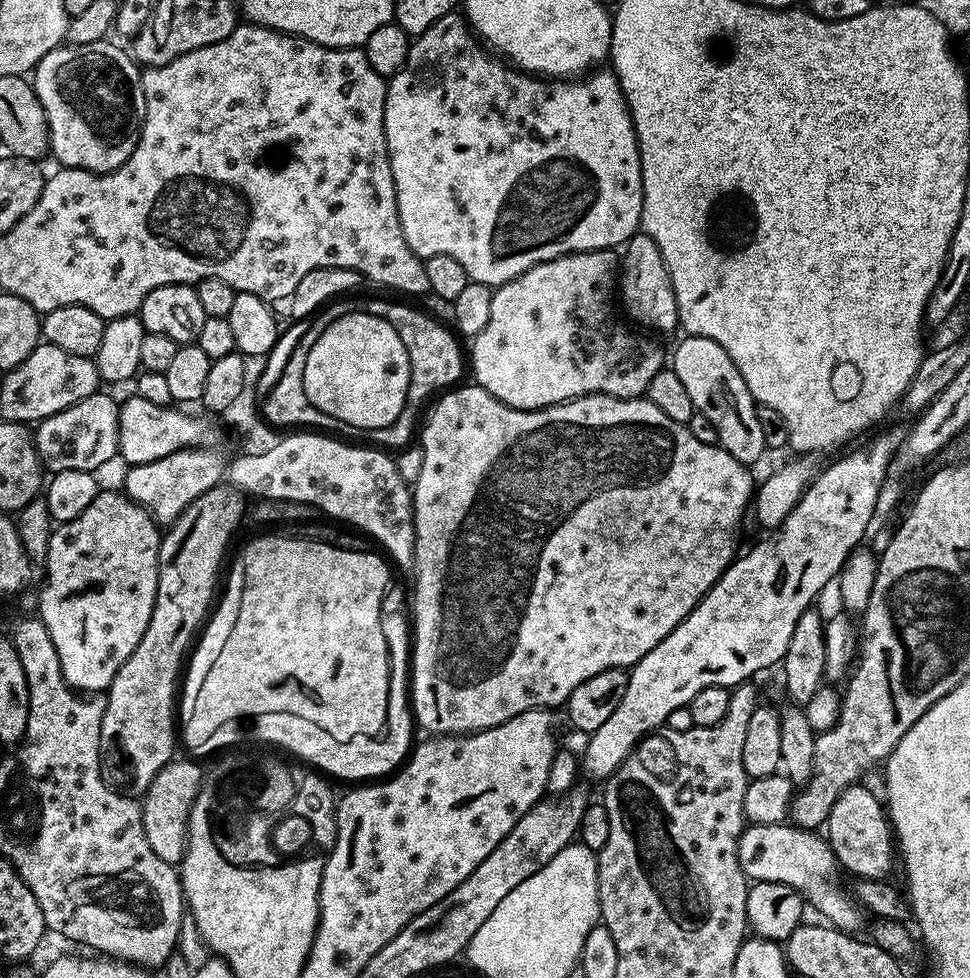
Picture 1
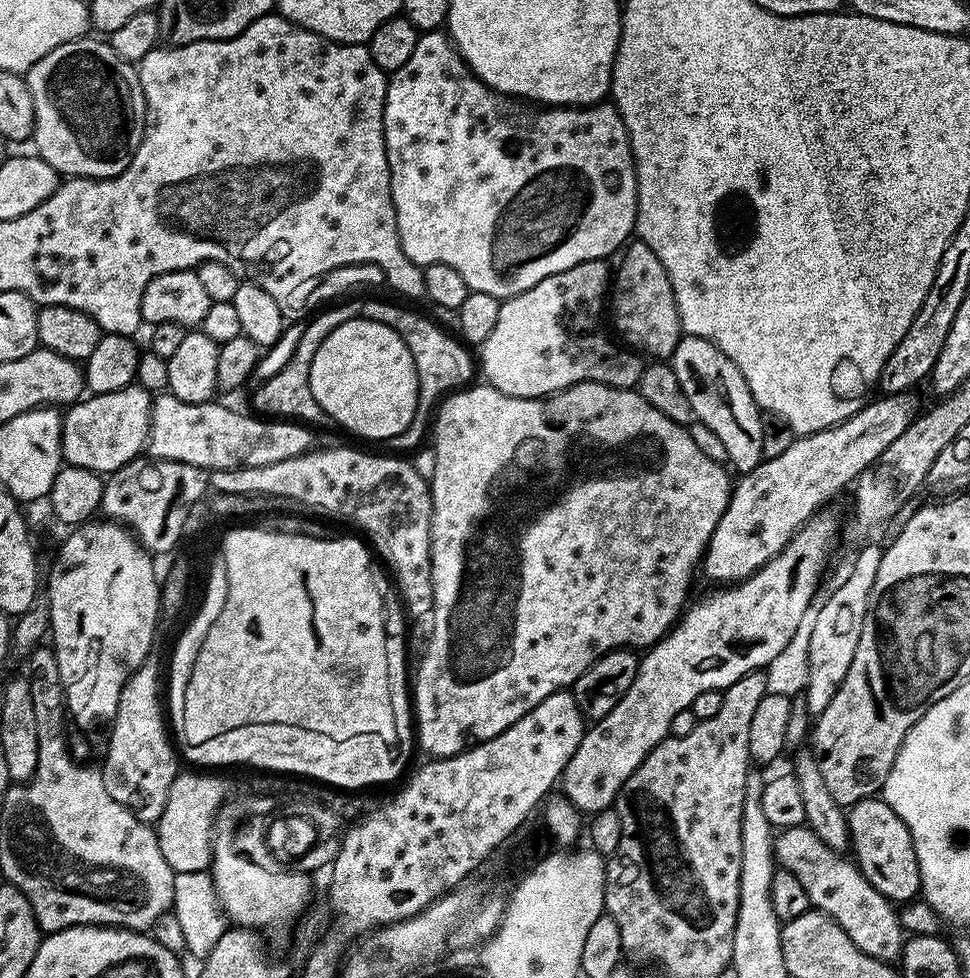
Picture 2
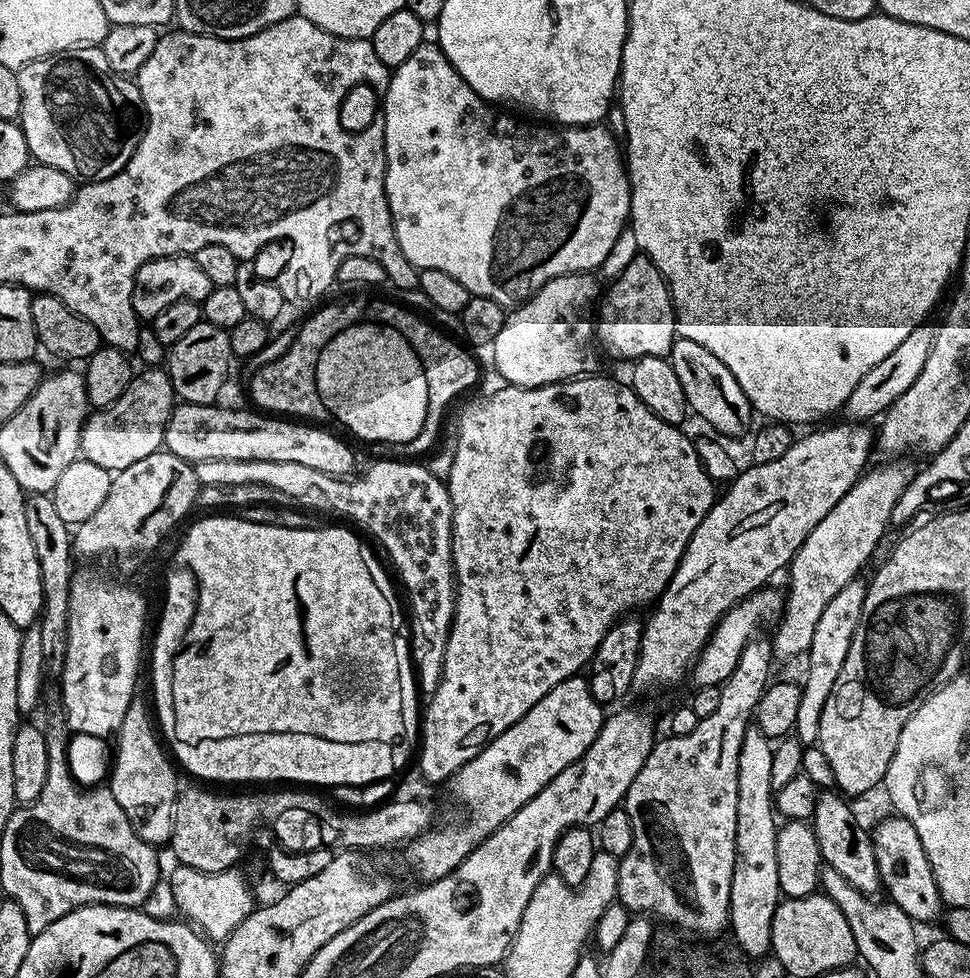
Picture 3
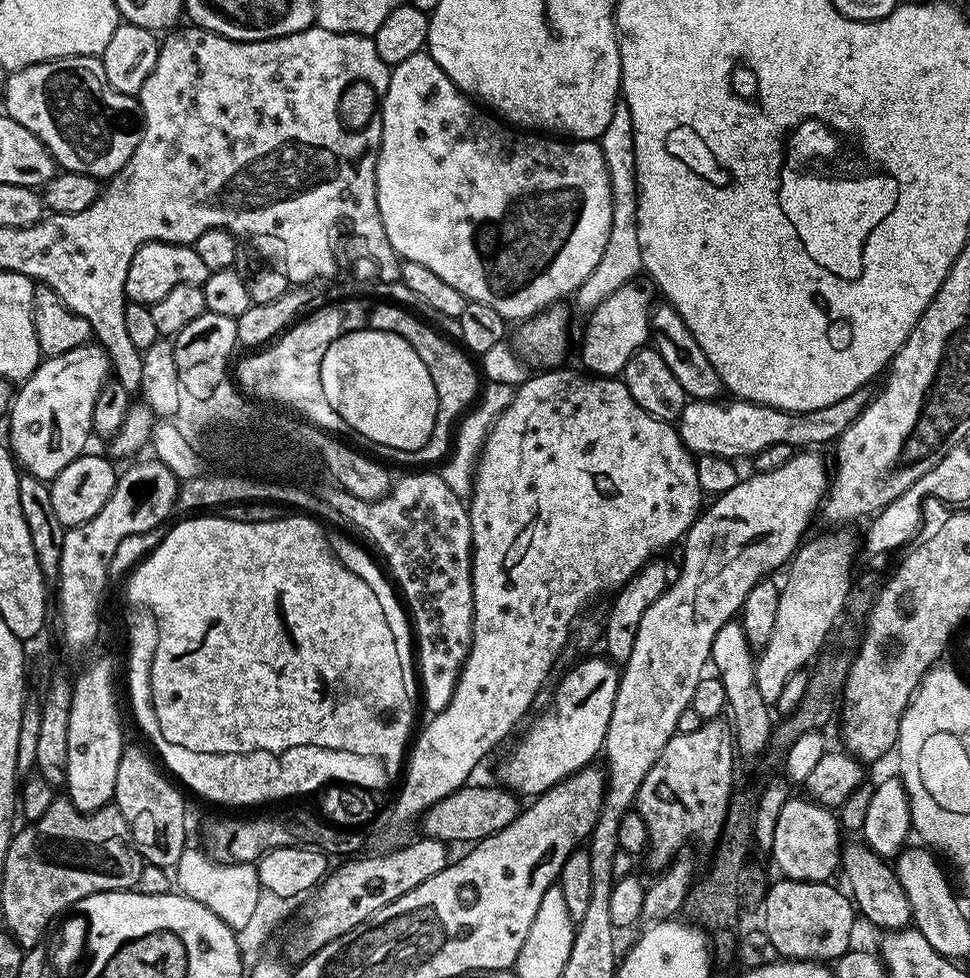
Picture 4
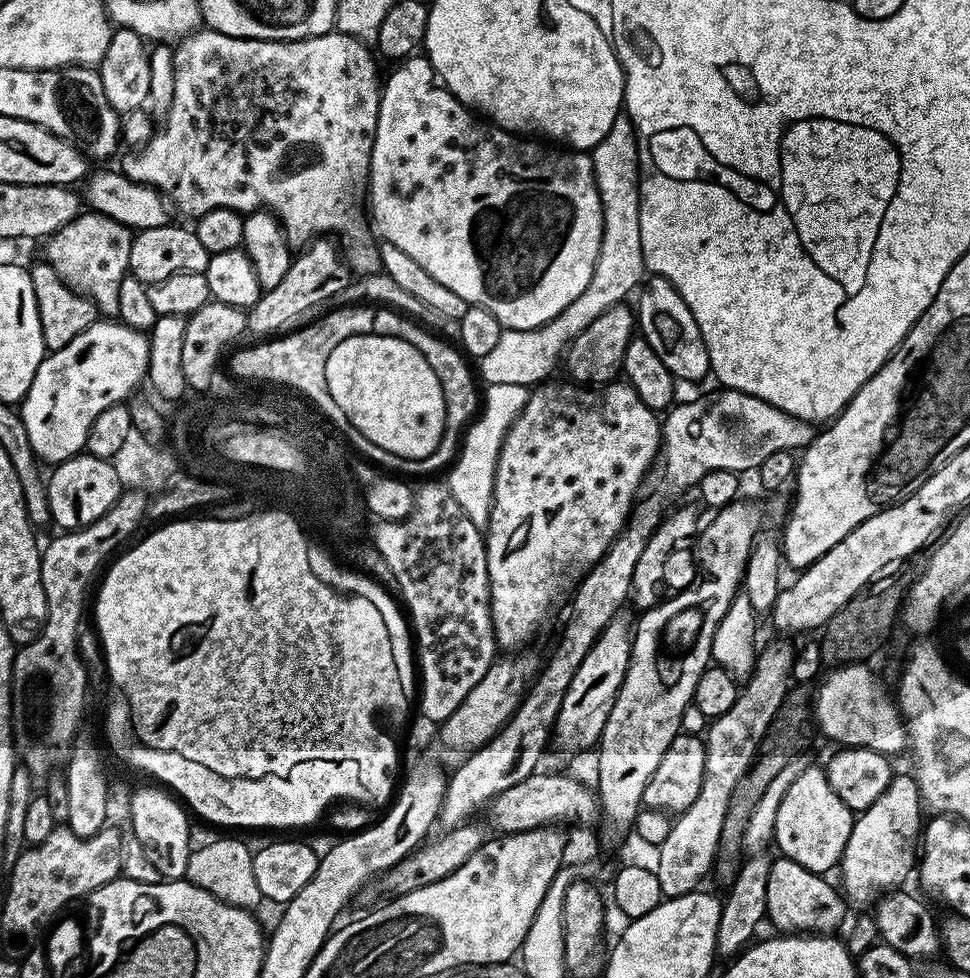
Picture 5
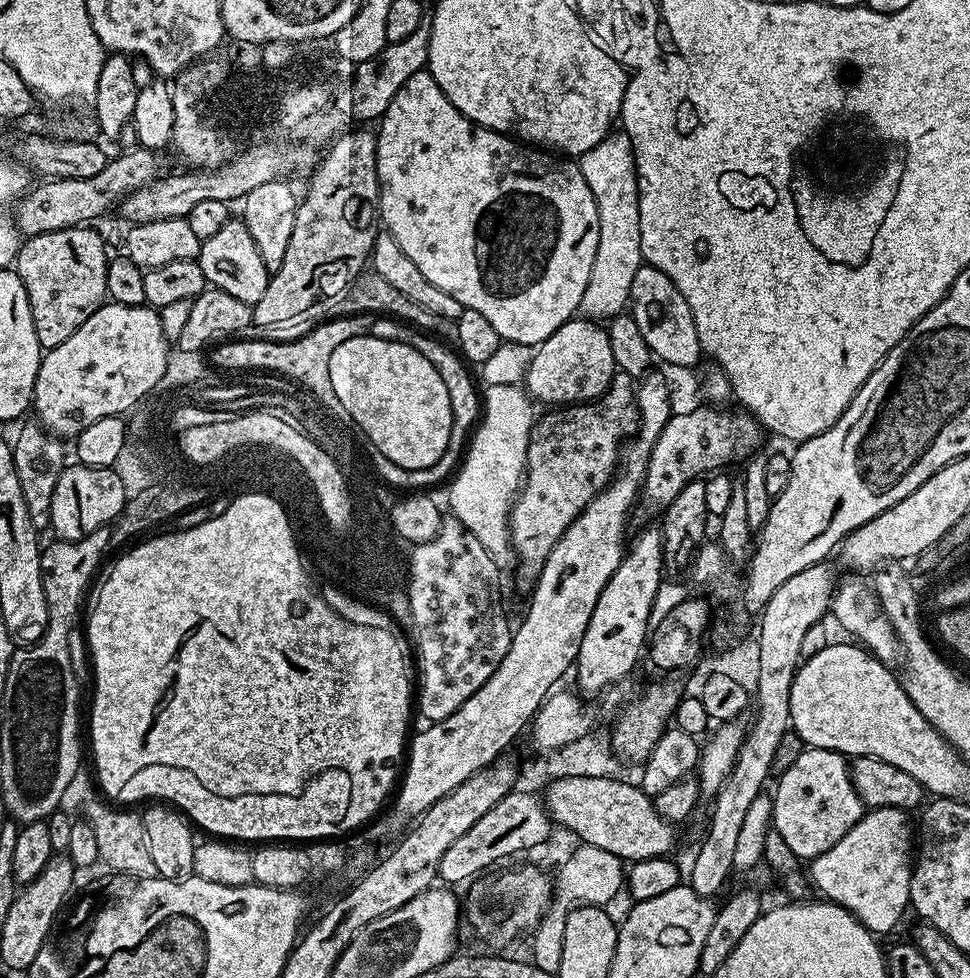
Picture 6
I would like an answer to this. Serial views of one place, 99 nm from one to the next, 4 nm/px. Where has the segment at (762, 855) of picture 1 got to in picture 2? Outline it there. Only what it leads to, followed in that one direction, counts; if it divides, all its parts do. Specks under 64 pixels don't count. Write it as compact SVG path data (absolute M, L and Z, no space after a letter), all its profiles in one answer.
M807 826L783 829L775 837L774 856L783 871L793 872L796 876L802 890L806 890L809 905L815 911L825 912L835 924L842 926L842 930L846 930L846 934L854 942L854 946L858 946L858 950L870 954L870 958L889 962L899 961L900 951L904 949L906 932L901 927L897 909L893 901L878 894L878 890L874 890L870 882L866 882L866 878L851 859L843 860L845 857L841 853L832 851L832 848L820 841L816 833Z

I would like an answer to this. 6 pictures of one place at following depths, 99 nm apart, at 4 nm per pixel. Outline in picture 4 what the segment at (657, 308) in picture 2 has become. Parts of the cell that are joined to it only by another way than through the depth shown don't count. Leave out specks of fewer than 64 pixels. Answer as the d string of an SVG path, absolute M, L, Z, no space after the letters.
M633 282L614 290L614 294L610 294L610 298L606 298L606 302L602 302L587 317L580 360L588 367L585 369L589 373L601 378L619 377L632 355L649 343L654 307L653 289L647 283L640 283Z

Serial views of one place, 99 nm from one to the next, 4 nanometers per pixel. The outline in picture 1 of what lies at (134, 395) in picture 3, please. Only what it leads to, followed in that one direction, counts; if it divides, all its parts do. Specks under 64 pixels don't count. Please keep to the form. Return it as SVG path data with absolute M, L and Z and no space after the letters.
M97 390L90 394L90 398L82 398L82 402L74 402L74 406L39 421L34 428L34 439L41 465L49 473L62 470L95 473L96 468L117 459L120 450L120 404L112 401L104 390Z

